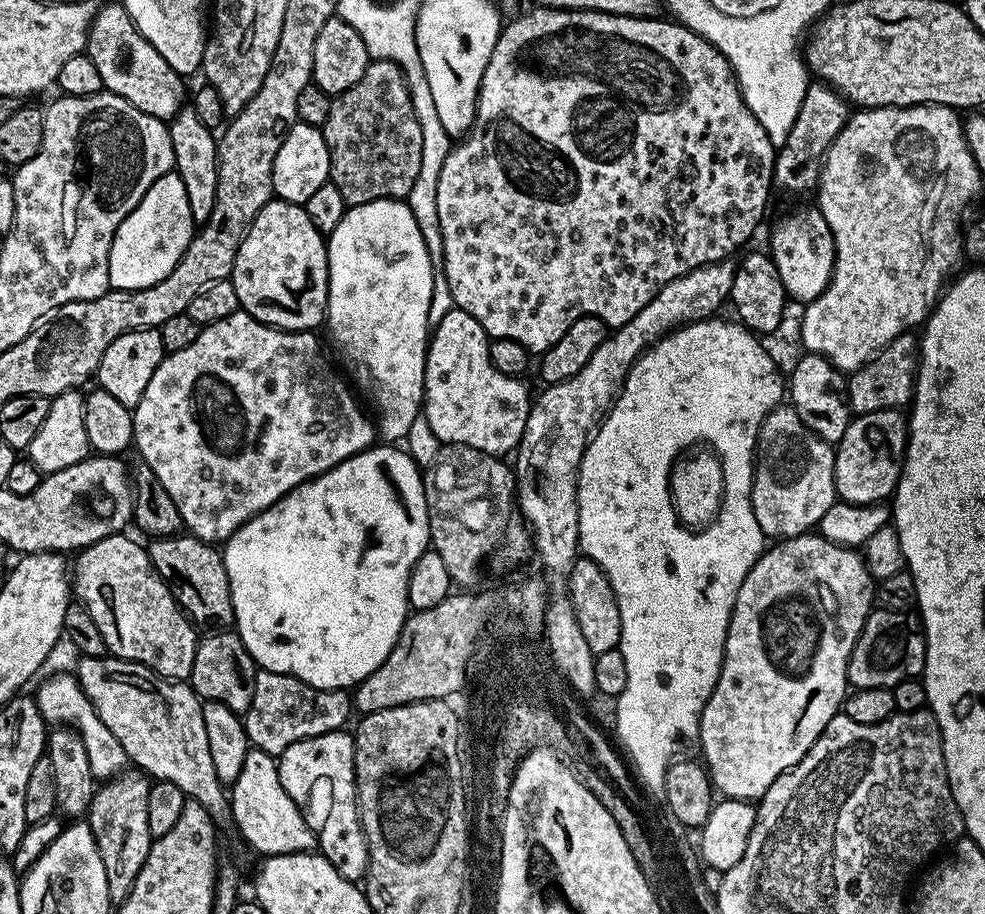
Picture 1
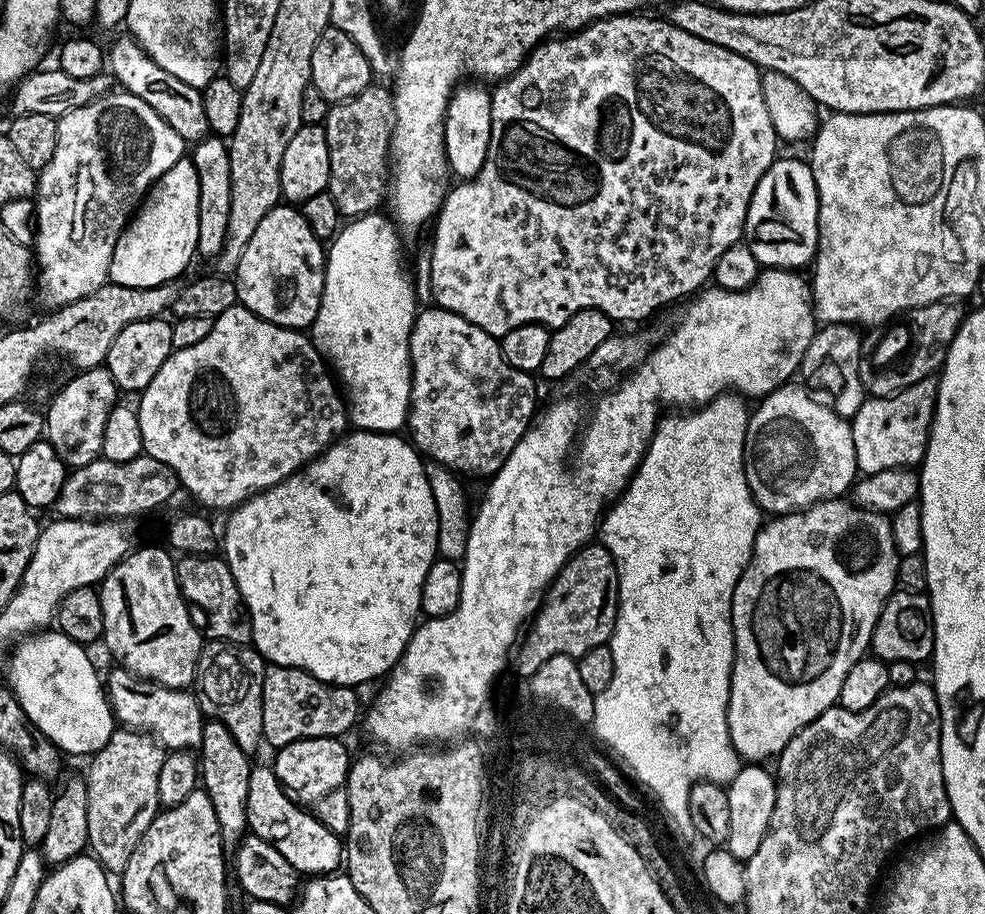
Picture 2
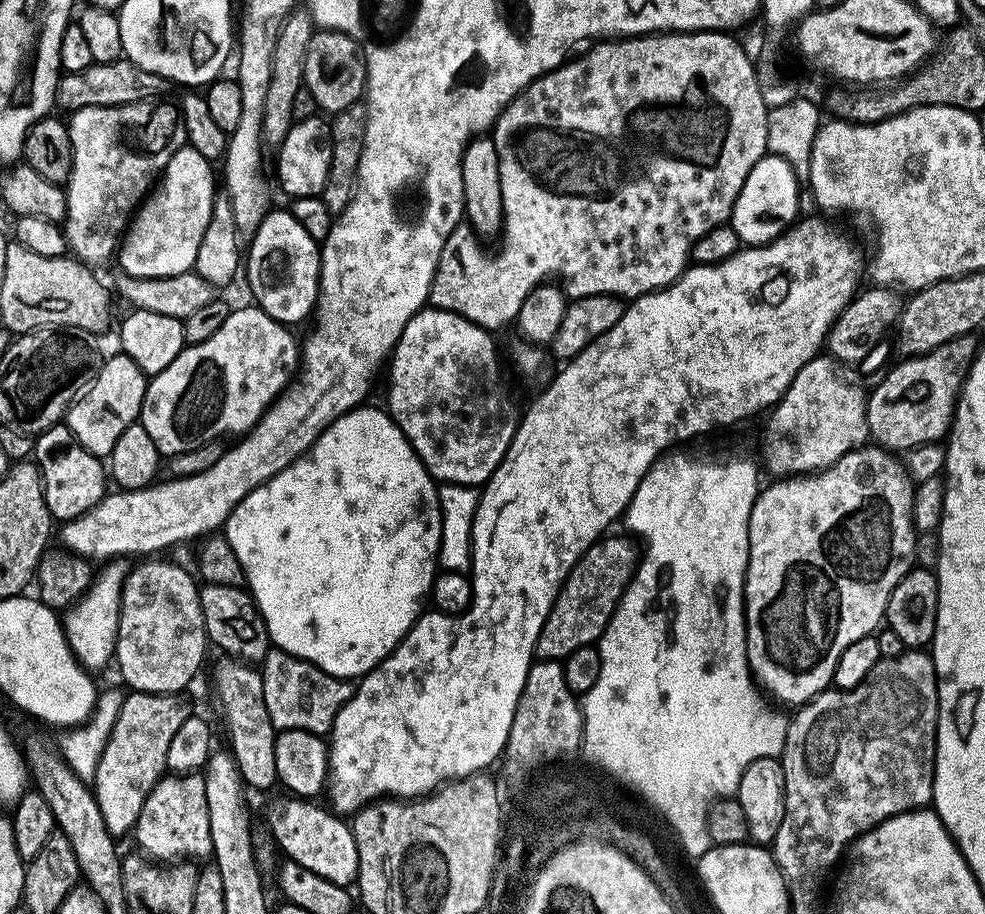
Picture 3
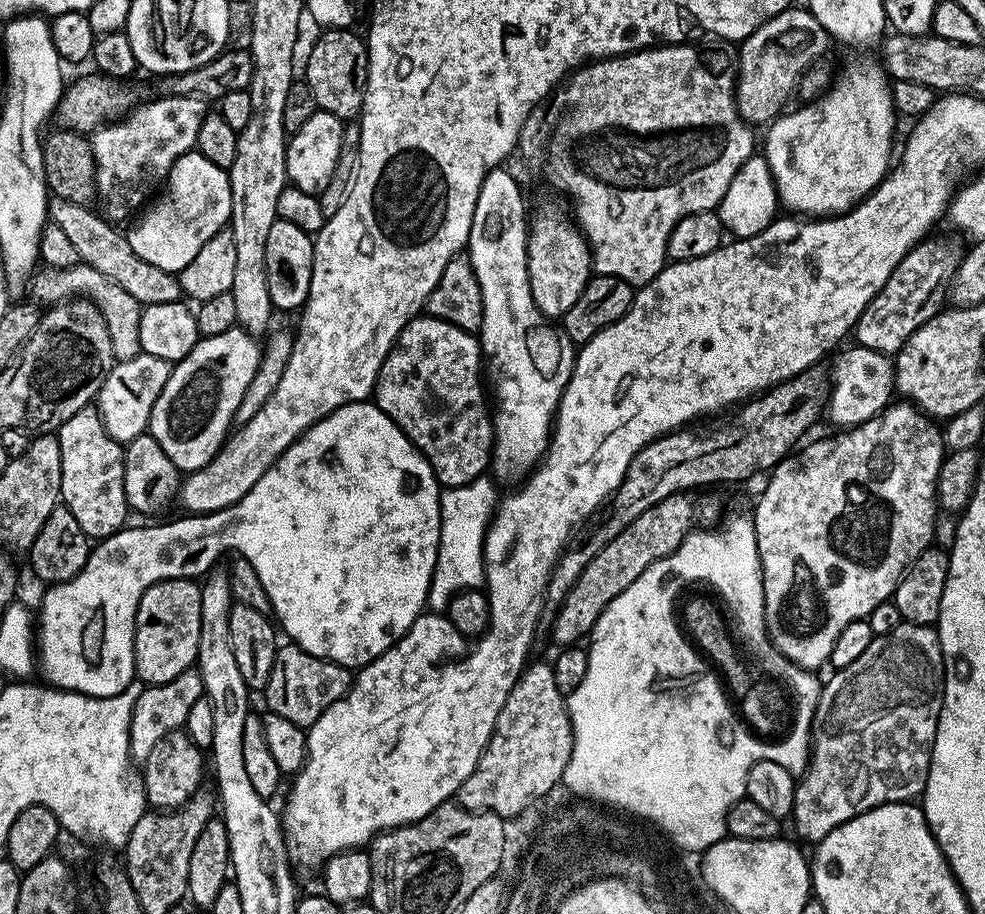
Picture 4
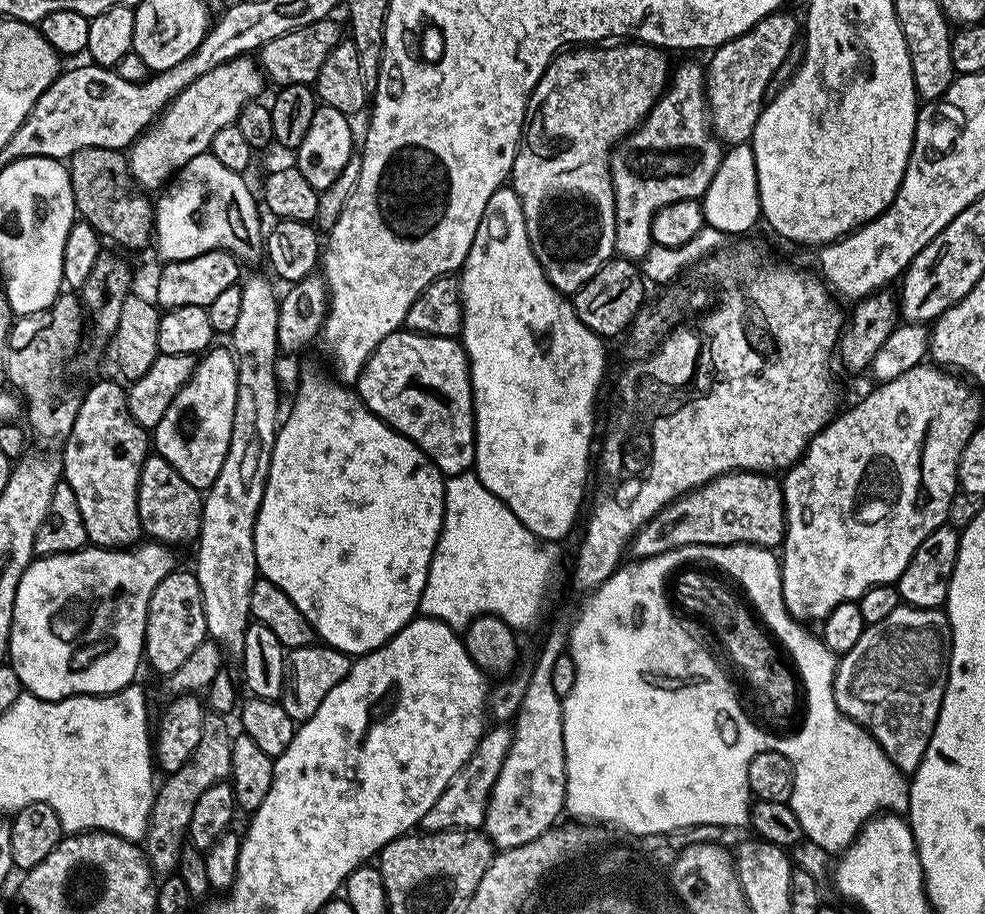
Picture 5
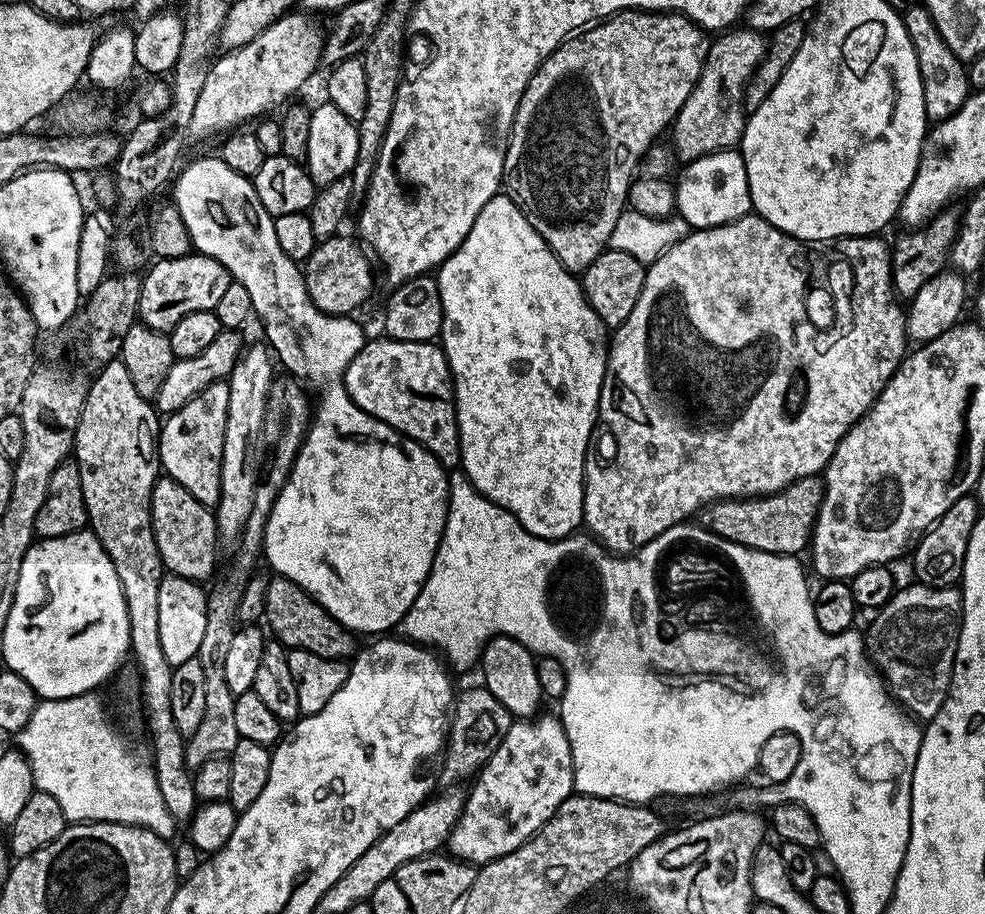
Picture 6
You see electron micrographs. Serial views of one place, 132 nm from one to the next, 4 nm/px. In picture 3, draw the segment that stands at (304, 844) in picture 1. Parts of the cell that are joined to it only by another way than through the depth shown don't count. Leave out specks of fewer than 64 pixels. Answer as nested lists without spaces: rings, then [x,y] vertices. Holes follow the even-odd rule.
[[[308,798],[276,800],[268,808],[268,832],[276,839],[275,847],[285,853],[287,859],[314,870],[322,878],[335,884],[351,885],[358,874],[358,850],[354,846],[354,834],[337,813],[327,807],[319,808]]]

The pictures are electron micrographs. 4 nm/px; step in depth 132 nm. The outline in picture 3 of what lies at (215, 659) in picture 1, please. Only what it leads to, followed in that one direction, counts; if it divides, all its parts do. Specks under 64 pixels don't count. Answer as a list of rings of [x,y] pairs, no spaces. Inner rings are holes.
[[[235,658],[220,659],[224,660],[218,661],[212,668],[212,688],[224,715],[224,728],[228,731],[227,747],[249,789],[257,788],[264,792],[267,788],[277,787],[274,742],[278,730],[270,722],[270,714],[266,710],[260,668]]]

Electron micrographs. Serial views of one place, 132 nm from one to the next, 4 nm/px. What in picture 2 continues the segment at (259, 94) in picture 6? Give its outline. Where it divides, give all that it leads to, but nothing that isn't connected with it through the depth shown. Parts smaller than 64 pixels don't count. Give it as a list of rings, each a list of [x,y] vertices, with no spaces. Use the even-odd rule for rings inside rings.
[[[113,90],[86,106],[78,106],[78,110],[70,110],[70,114],[57,119],[56,125],[58,146],[54,146],[54,158],[50,158],[45,168],[39,169],[34,193],[34,264],[38,269],[34,284],[38,292],[40,288],[40,296],[46,303],[63,306],[94,294],[109,283],[110,258],[120,232],[148,189],[174,166],[174,162],[185,159],[186,142],[178,130],[166,126],[142,98],[123,90]]]

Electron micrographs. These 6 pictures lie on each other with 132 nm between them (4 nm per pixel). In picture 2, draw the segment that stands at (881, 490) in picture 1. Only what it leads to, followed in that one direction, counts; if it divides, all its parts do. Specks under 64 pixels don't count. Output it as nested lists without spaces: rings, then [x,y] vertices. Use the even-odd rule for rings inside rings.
[[[929,378],[922,382],[914,382],[914,386],[906,386],[906,390],[893,396],[872,396],[865,399],[863,406],[850,420],[856,451],[856,467],[863,475],[878,474],[883,468],[916,466],[924,459],[928,435],[932,429],[932,415],[936,409],[936,386],[937,381]]]

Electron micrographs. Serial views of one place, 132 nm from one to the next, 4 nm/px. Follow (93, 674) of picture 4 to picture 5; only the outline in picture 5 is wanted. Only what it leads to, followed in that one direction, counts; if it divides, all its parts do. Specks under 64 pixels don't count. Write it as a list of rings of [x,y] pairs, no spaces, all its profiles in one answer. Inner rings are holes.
[[[316,372],[306,373],[300,380],[300,389],[296,392],[296,401],[293,402],[292,409],[289,412],[287,409],[282,423],[276,429],[270,470],[260,509],[256,515],[254,550],[259,575],[265,580],[274,582],[274,586],[278,586],[278,590],[282,590],[286,598],[290,598],[290,602],[298,606],[306,622],[310,622],[313,633],[328,647],[336,648],[353,658],[359,658],[367,652],[378,650],[417,615],[422,590],[426,586],[426,578],[432,565],[432,555],[440,537],[440,528],[444,525],[445,477],[436,468],[436,463],[417,444],[407,440],[402,433],[393,430],[386,421],[379,420],[361,402],[359,395],[354,394],[351,387],[335,379],[332,380],[327,380]],[[140,542],[127,550],[122,548],[97,548],[95,546],[85,546],[79,548],[77,552],[67,552],[66,554],[54,554],[53,556],[41,556],[33,559],[28,565],[28,569],[22,574],[18,582],[18,590],[14,598],[14,610],[12,611],[12,629],[8,635],[7,659],[13,670],[17,672],[23,687],[31,695],[43,700],[64,700],[68,696],[108,696],[112,692],[117,692],[133,683],[137,679],[136,671],[142,668],[142,657],[144,656],[144,635],[146,634],[146,618],[148,617],[148,607],[150,598],[162,582],[170,573],[177,571],[176,556],[171,547],[159,542]]]

